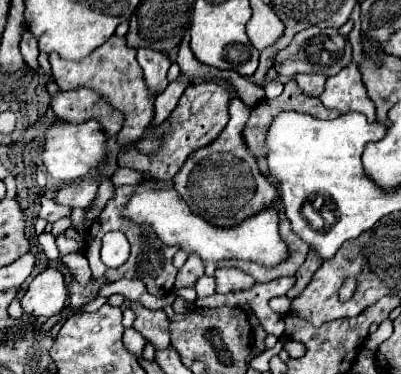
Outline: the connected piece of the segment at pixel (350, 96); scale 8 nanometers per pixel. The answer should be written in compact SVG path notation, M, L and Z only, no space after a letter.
M350 62L338 74L326 80L320 100L326 108L336 108L342 114L362 112L368 118L368 122L376 120L374 102L368 98L362 78L360 78L360 70L354 62Z

